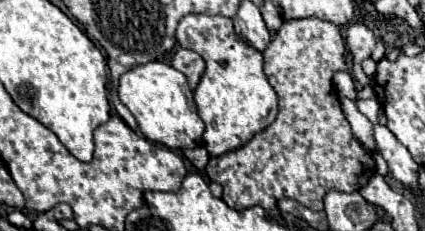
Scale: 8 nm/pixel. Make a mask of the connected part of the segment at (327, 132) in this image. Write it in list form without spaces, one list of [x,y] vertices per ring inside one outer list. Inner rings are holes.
[[[300,18],[286,20],[282,28],[274,34],[270,46],[264,54],[264,74],[272,88],[278,94],[278,118],[266,130],[258,132],[246,146],[240,150],[228,152],[220,158],[210,158],[206,166],[206,174],[212,182],[222,184],[224,196],[222,200],[234,210],[246,210],[252,206],[262,206],[266,210],[274,208],[282,198],[294,198],[310,210],[318,210],[322,198],[330,190],[338,192],[354,192],[360,190],[374,174],[376,164],[372,154],[358,142],[352,134],[350,124],[340,108],[340,98],[334,90],[332,76],[338,70],[346,70],[344,62],[344,38],[340,28],[332,22],[324,22],[318,18]]]

